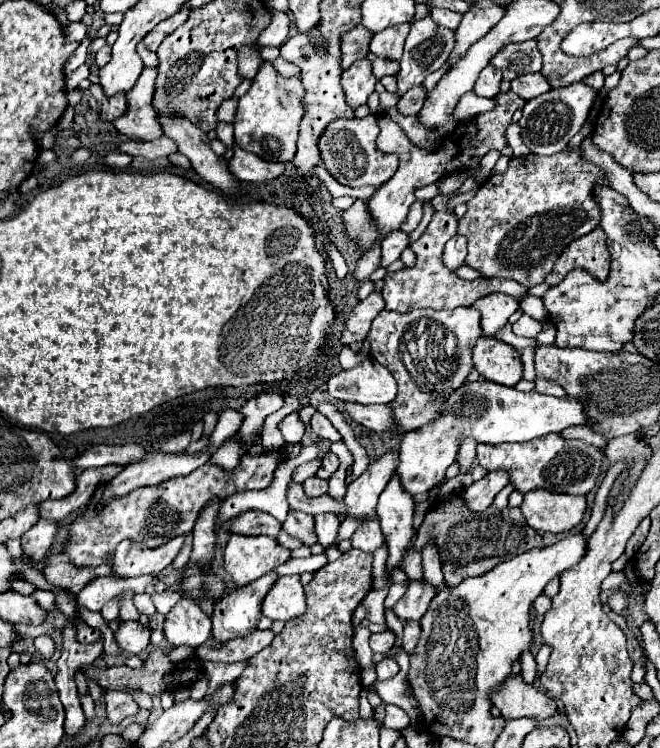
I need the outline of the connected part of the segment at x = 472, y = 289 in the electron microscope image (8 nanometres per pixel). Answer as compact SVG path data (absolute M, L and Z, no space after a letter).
M435 211L429 227L425 229L425 233L411 243L413 253L417 255L417 265L413 269L401 269L401 271L393 271L385 277L385 289L383 289L383 299L385 299L385 309L393 309L393 311L411 311L411 309L455 309L459 305L473 305L477 299L489 295L489 293L505 293L515 297L519 303L529 295L529 289L525 289L521 283L515 283L511 279L475 279L475 281L465 281L459 279L453 271L449 271L445 267L445 263L441 263L441 255L445 243L457 235L457 215L455 213L447 213L447 211Z

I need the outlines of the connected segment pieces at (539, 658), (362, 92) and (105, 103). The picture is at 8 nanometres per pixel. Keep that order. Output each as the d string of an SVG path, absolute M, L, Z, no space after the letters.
M543 645L536 655L535 661L537 663L537 677L540 677L540 675L545 671L551 651L551 647Z
M367 57L353 63L341 75L341 87L347 95L347 103L353 109L367 103L367 97L375 91L375 83L377 83L377 77L373 75L373 65Z
M91 85L89 93L99 101L101 105L101 117L107 121L117 121L127 113L127 93L117 93L117 95L105 95L101 91L101 85Z

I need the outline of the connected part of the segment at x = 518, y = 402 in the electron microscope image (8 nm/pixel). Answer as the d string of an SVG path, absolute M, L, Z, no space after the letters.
M465 381L461 389L441 403L441 417L425 427L409 431L399 447L397 475L401 485L411 495L427 493L445 479L447 467L455 461L459 445L465 437L475 437L479 443L497 445L505 441L531 441L547 433L561 433L571 425L585 425L587 417L581 403L571 397L557 399L537 391L521 393L515 387L497 385L493 381Z

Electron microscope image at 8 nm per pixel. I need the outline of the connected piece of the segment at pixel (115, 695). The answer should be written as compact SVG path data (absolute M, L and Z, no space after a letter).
M115 689L105 691L105 703L107 703L107 719L113 725L119 725L125 717L135 715L139 709L129 693L115 691Z

